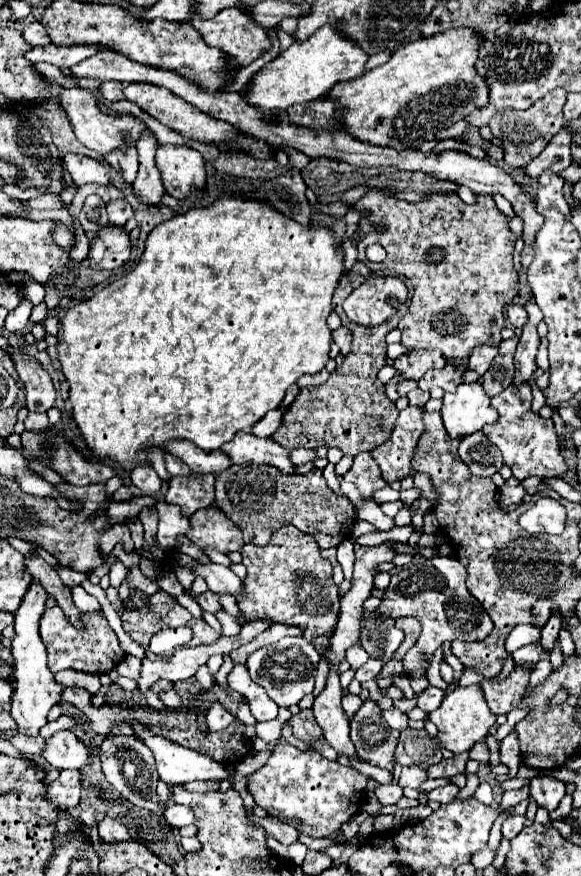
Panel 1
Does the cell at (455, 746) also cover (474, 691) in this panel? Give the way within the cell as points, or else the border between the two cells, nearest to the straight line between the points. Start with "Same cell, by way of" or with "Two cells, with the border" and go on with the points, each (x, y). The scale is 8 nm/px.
Same cell, by way of (463, 720)

